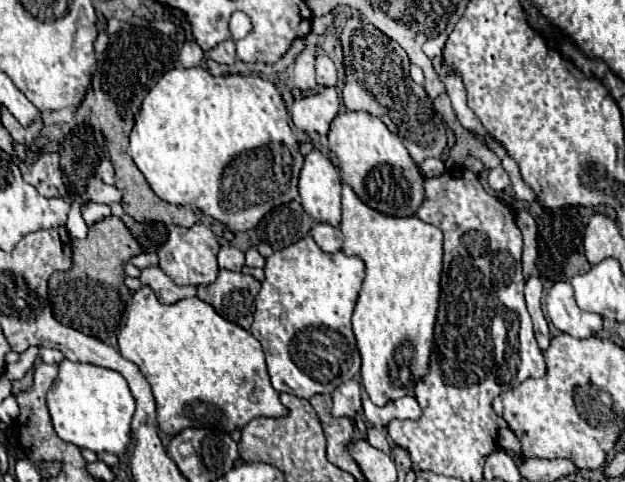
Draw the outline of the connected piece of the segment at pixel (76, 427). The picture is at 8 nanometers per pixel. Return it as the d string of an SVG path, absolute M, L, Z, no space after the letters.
M72 360L60 362L60 372L48 390L48 410L56 434L64 442L92 452L110 452L116 456L126 454L130 444L130 422L134 416L136 400L126 384L126 378L110 368L82 364Z

